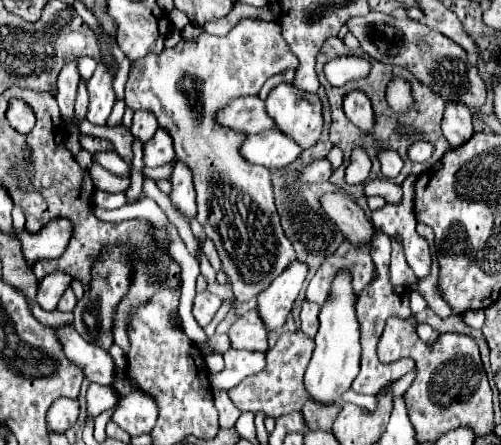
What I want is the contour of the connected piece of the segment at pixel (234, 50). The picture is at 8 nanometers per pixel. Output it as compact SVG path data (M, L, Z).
M243 17L225 37L201 33L197 39L179 41L171 49L163 49L159 55L147 55L147 59L131 67L125 85L125 105L133 111L153 111L159 125L167 127L173 137L177 161L191 169L199 207L197 221L215 243L239 303L267 289L295 261L295 251L283 233L273 203L269 169L249 163L241 153L247 133L221 127L215 115L231 99L259 95L269 77L295 67L297 59L281 37L279 23Z

